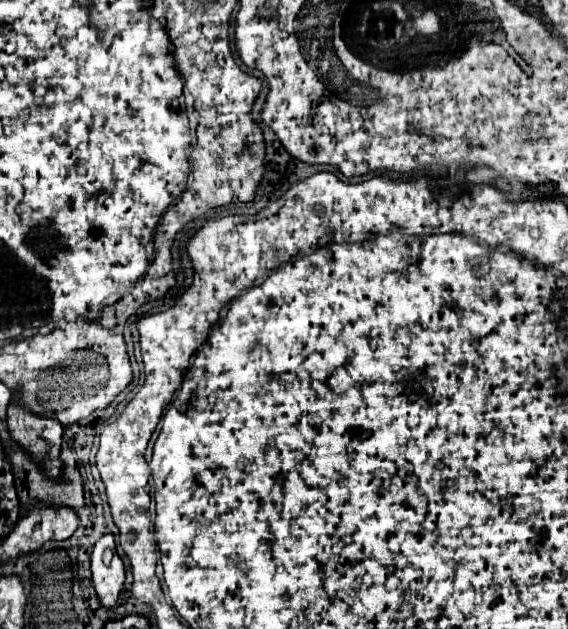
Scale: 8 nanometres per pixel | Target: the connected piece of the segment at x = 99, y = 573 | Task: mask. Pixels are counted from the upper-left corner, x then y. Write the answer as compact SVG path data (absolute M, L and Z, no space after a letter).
M112 534L102 536L94 546L92 582L100 604L112 610L118 604L118 596L124 586L124 564L116 554L116 544Z

